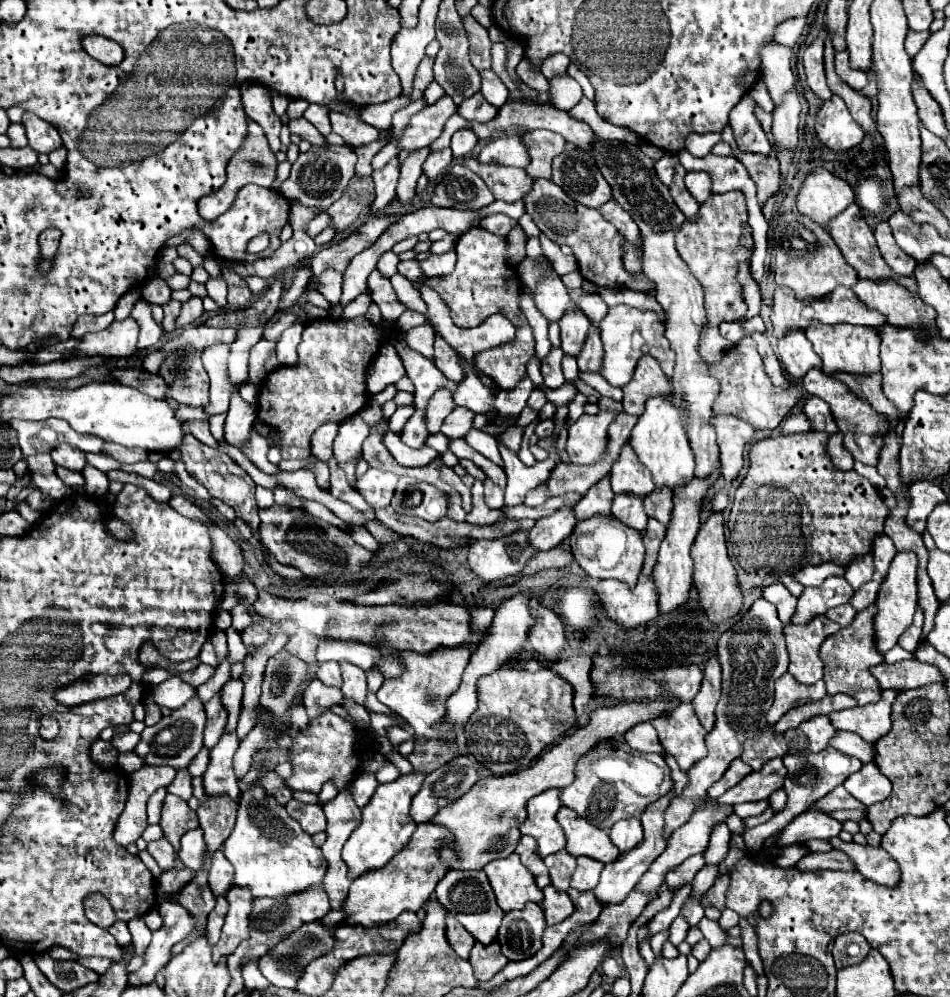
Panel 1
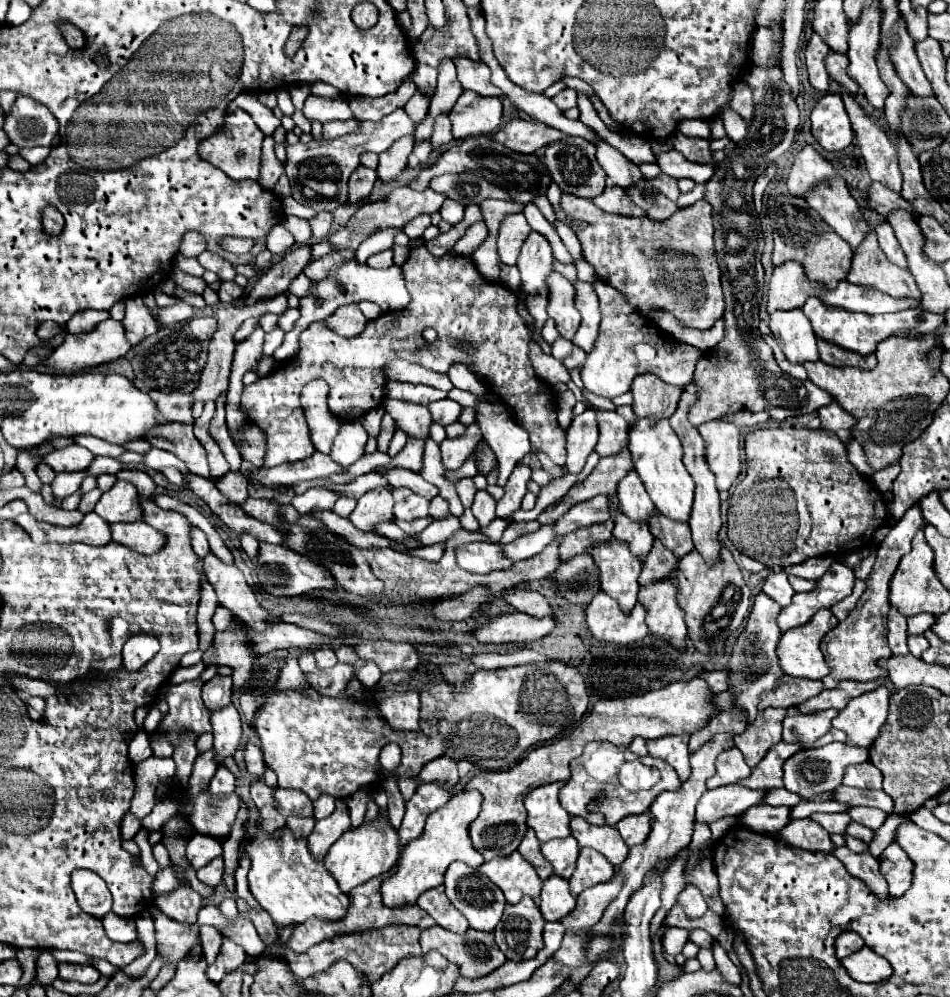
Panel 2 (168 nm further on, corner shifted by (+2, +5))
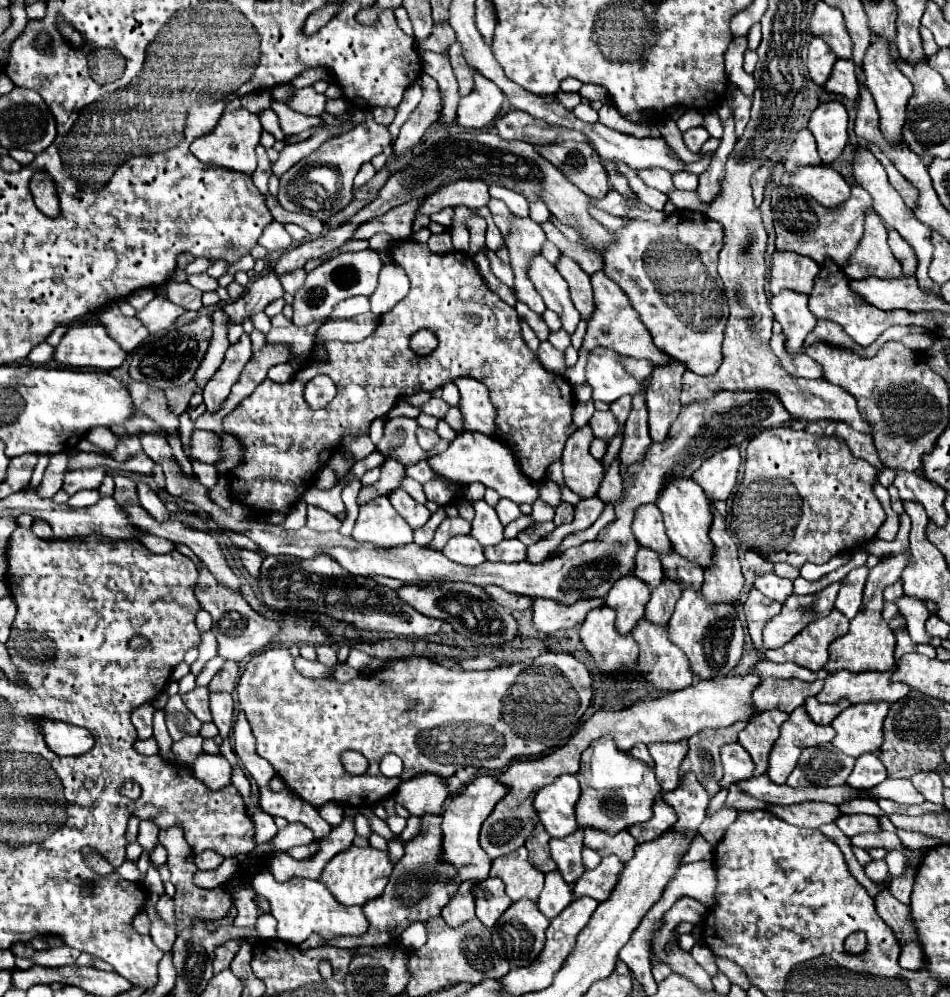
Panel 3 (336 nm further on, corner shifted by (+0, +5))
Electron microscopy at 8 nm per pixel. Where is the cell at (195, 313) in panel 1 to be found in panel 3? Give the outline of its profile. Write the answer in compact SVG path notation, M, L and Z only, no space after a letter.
M155 297L153 301L147 303L147 307L143 311L137 313L139 321L143 321L143 327L147 327L147 331L151 335L165 331L169 327L173 327L173 323L177 321L179 315L183 315L183 307L171 303L167 297Z

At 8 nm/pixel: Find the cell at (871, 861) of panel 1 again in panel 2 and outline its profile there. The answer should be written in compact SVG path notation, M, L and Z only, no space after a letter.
M891 843L883 851L883 855L879 857L879 869L881 869L881 875L889 883L889 895L891 897L899 897L899 895L903 895L911 887L913 863L901 851L899 845Z

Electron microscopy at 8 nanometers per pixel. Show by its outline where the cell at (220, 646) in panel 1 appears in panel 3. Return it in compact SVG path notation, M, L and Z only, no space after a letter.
M195 687L193 691L181 695L187 709L193 715L201 715L201 721L207 723L211 721L211 711L209 711L209 689L207 687Z

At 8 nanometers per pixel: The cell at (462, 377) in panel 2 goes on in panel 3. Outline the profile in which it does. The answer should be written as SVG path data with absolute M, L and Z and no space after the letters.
M459 377L455 379L455 385L461 393L459 409L463 415L463 429L495 435L495 407L489 401L487 387L471 377Z

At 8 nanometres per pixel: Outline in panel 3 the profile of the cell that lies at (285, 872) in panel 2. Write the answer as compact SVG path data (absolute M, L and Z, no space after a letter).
M261 869L253 881L251 887L255 893L263 895L271 903L271 915L277 919L277 937L281 941L301 945L311 935L319 935L325 941L337 939L337 937L359 937L365 935L369 929L367 917L361 907L347 909L345 905L339 905L335 897L331 897L329 889L321 881L311 879L289 879L285 883L277 883L269 869Z

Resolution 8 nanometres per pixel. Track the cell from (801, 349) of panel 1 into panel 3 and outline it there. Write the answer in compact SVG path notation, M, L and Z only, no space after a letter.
M783 289L783 293L771 297L771 311L775 313L775 319L783 325L783 333L787 337L787 351L803 351L803 341L817 323L815 315L807 307L807 295Z

